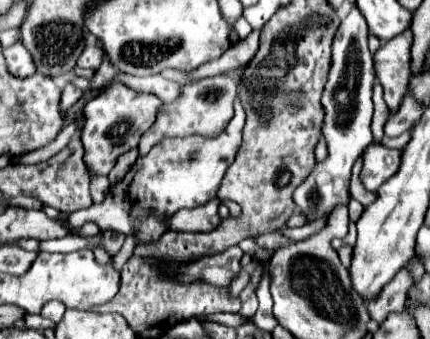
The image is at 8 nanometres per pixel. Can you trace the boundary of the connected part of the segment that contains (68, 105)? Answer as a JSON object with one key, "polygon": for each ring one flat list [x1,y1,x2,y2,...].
{"polygon":[[66,85,64,91,62,91,62,99,60,99,60,113,62,117,66,117,66,113,80,101,84,93,80,89,76,89,74,85]]}

